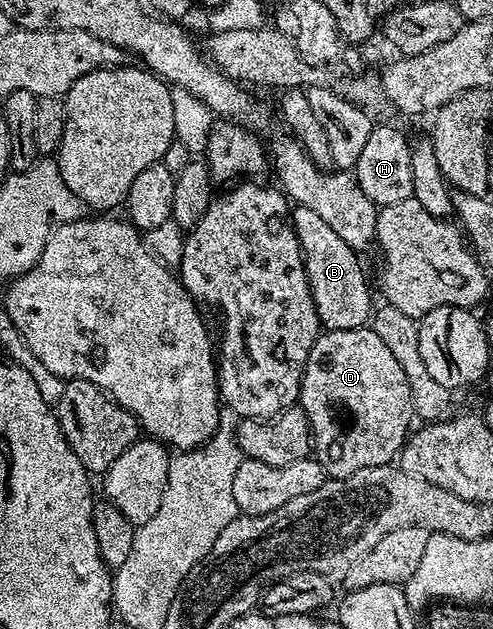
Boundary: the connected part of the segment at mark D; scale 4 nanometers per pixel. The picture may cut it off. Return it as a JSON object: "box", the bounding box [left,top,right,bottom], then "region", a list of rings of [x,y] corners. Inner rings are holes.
{"box":[297,327,412,479],"region":[[[369,327],[320,332],[305,363],[297,405],[309,421],[313,456],[331,479],[348,477],[365,467],[392,464],[412,428],[409,379],[405,379],[405,371],[401,371],[401,363],[397,363],[389,347]]]}

